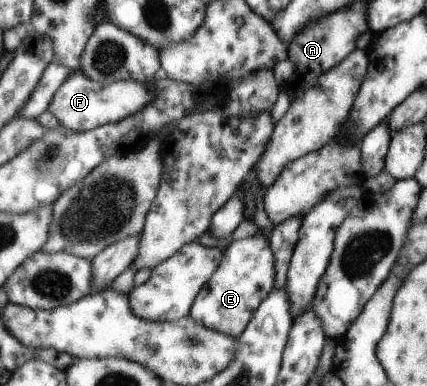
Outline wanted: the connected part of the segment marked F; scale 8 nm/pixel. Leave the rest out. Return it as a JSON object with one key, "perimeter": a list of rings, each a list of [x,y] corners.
{"perimeter":[[[74,71],[56,92],[48,109],[63,127],[75,132],[85,132],[92,128],[113,124],[142,112],[143,107],[155,98],[148,82],[134,80],[118,80],[110,84],[101,84],[91,79],[82,71]]]}

